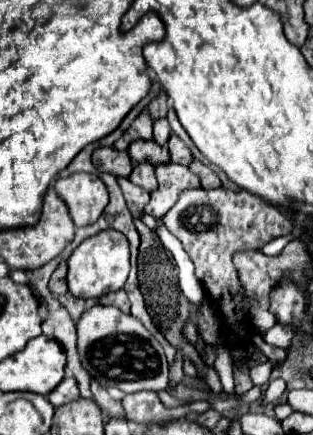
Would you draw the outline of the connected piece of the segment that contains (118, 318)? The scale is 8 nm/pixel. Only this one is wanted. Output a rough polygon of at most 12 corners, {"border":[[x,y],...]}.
{"border":[[93,306],[81,366],[125,394],[167,388],[161,344],[133,316]]}

